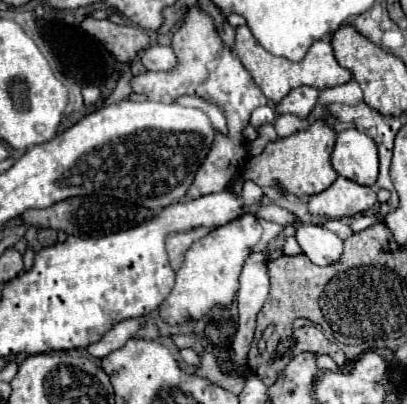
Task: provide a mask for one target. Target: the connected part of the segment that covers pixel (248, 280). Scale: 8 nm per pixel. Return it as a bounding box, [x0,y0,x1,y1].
[230,253,268,365]

